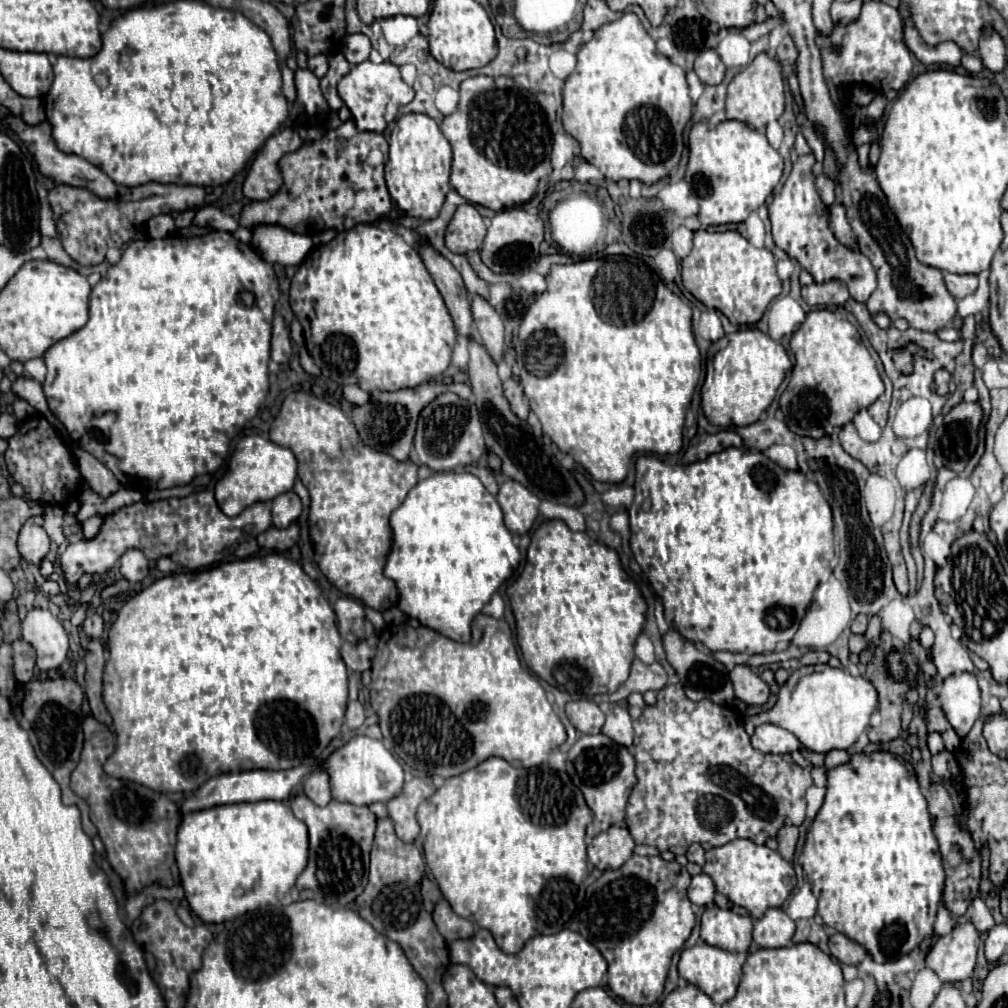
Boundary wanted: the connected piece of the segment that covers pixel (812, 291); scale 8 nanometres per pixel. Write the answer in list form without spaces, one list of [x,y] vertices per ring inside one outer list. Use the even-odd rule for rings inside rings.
[[[830,280],[824,284],[802,286],[802,298],[810,306],[832,306],[832,304],[844,304],[850,298],[850,294],[844,282]]]

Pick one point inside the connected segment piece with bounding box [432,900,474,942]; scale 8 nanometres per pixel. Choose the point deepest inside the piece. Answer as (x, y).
(451, 926)

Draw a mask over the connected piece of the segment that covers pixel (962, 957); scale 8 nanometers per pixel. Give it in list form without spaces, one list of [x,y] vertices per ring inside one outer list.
[[[962,922],[962,924],[954,926],[954,930],[950,934],[940,936],[936,940],[936,944],[926,954],[926,966],[932,968],[942,982],[960,982],[960,980],[966,980],[966,978],[972,976],[974,966],[976,966],[978,940],[980,940],[980,934],[974,928],[974,924],[972,922]]]

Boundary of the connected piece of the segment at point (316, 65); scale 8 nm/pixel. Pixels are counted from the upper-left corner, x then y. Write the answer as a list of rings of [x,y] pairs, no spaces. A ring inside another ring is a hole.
[[[316,54],[316,56],[308,58],[308,68],[312,72],[316,72],[318,78],[322,78],[326,74],[326,70],[328,70],[328,58],[324,54]]]

